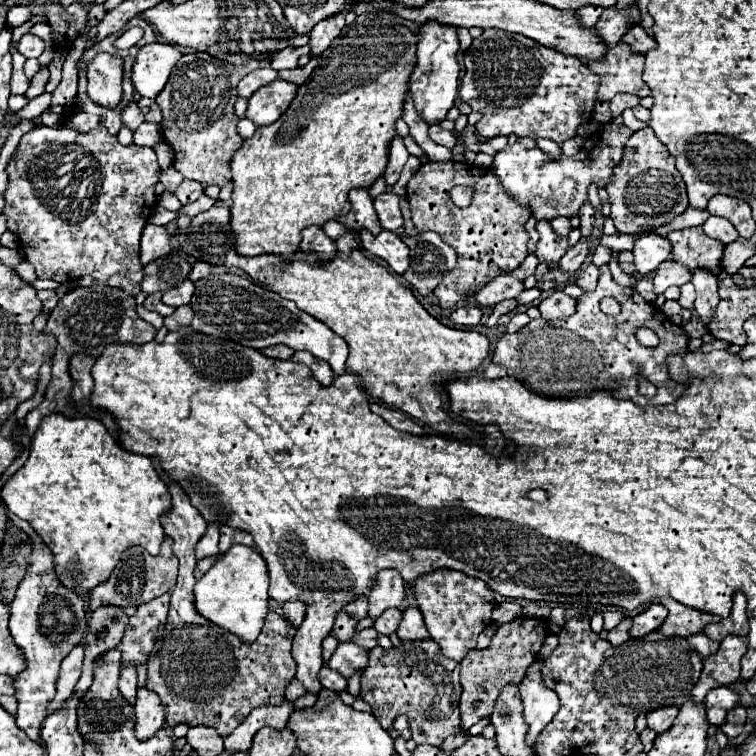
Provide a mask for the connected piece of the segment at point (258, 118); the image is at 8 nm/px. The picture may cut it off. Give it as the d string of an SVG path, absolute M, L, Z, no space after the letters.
M276 79L268 87L260 87L260 91L256 91L248 101L246 117L258 127L274 123L290 107L296 91L298 85L284 79Z

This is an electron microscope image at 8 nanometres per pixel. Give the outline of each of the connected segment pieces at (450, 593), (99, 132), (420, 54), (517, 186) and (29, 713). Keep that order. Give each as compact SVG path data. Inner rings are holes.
M438 569L428 575L420 575L410 587L418 601L418 609L424 615L430 637L440 645L440 651L448 659L462 661L464 655L476 647L478 635L492 623L496 593L482 579L468 577L452 569Z
M68 125L58 127L34 127L22 135L16 155L8 161L6 173L10 185L4 193L6 227L18 237L20 249L26 261L36 269L40 279L54 279L68 283L84 275L92 275L108 287L118 287L126 295L140 293L142 263L140 263L140 233L150 217L150 209L156 205L154 185L160 171L156 153L152 147L120 145L116 135L110 135L106 127L96 127L88 133L80 133Z
M426 21L418 31L418 45L416 45L416 67L410 75L410 93L418 113L432 125L442 121L450 107L454 107L458 95L458 27L442 25L438 21Z
M616 117L610 123L606 123L602 131L590 135L578 155L562 155L558 161L544 155L538 147L526 149L516 141L514 145L506 145L502 151L494 155L490 169L502 183L504 191L512 199L516 199L516 203L528 207L536 219L550 221L558 215L572 217L588 199L586 189L590 183L596 183L598 187L608 185L612 177L612 167L616 167L616 163L622 159L622 149L630 135L632 131L622 123L622 117Z
M38 535L30 537L34 545L34 553L30 559L28 575L20 581L16 591L16 599L10 605L10 633L16 647L24 653L26 669L14 677L14 689L18 699L16 723L18 727L36 743L44 745L40 737L42 721L48 713L48 703L56 695L56 681L60 673L62 659L76 647L88 627L84 599L74 591L66 589L56 577L54 553L42 543Z

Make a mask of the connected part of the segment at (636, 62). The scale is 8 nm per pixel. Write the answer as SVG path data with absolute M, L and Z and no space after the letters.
M618 43L614 49L610 49L600 61L588 61L588 69L600 75L600 87L596 93L596 99L600 101L610 101L618 93L632 93L638 97L650 95L650 87L642 81L642 69L644 69L644 55L640 57L638 53L628 47L628 43Z

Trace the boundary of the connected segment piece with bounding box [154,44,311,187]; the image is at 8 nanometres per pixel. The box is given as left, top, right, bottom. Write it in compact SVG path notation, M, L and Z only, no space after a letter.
M307 44L299 48L286 47L274 53L267 60L250 59L244 65L230 65L224 63L208 53L186 53L174 65L172 75L166 87L156 95L156 105L162 111L162 137L168 145L172 145L176 153L174 167L186 177L202 183L202 187L218 185L224 187L230 183L230 161L232 155L242 147L244 139L238 135L236 123L238 117L234 113L236 103L236 85L238 81L254 71L254 69L272 65L276 71L293 69L298 66L298 60L311 51Z

